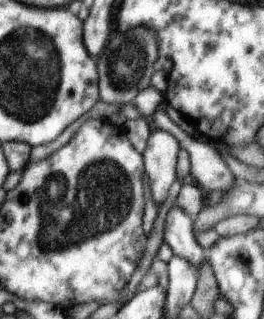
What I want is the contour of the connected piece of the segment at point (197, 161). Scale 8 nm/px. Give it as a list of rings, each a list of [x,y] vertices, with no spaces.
[[[153,110],[152,119],[157,129],[168,131],[174,135],[180,148],[188,152],[190,178],[195,180],[199,187],[204,190],[226,188],[229,189],[234,182],[227,164],[217,153],[217,149],[211,148],[207,142],[199,140],[195,135],[188,135],[175,123],[169,120],[164,110]]]

